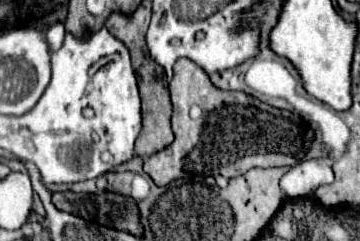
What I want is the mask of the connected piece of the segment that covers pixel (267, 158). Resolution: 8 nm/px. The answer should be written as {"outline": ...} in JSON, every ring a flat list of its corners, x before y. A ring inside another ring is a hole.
{"outline":[[178,59,170,81,174,143,144,161,144,171,158,187,190,175,238,177,254,167,292,167,308,153,314,131,298,115,258,101,242,91,222,91,190,59]]}

